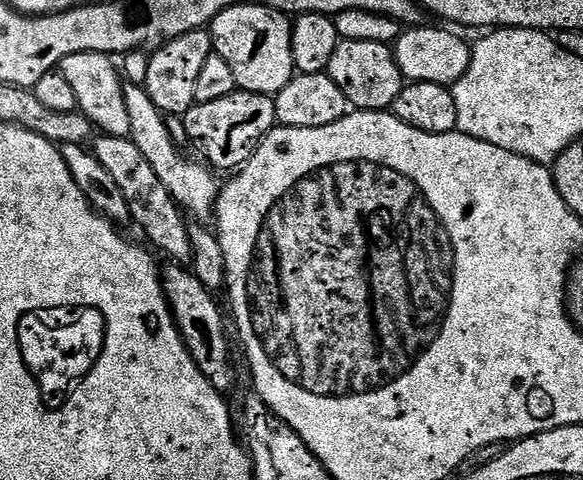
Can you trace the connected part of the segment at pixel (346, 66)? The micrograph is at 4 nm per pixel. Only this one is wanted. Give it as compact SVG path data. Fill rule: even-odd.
M368 40L339 41L328 67L330 79L344 92L347 103L354 110L389 111L396 96L400 96L404 79L394 59L393 49L384 42Z

